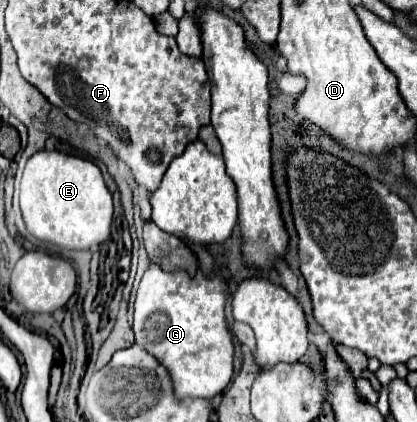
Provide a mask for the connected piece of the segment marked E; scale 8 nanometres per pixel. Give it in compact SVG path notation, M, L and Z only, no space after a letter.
M40 150L26 162L20 182L20 208L26 230L42 240L68 250L92 250L110 240L114 204L102 172L90 160L56 150Z

